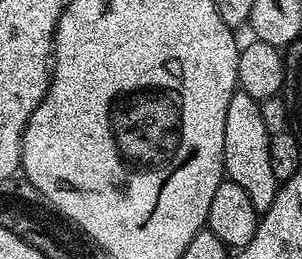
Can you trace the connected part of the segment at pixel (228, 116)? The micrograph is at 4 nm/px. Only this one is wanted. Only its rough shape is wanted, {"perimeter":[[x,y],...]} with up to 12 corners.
{"perimeter":[[236,90],[225,113],[223,169],[253,209],[279,192],[260,100]]}

